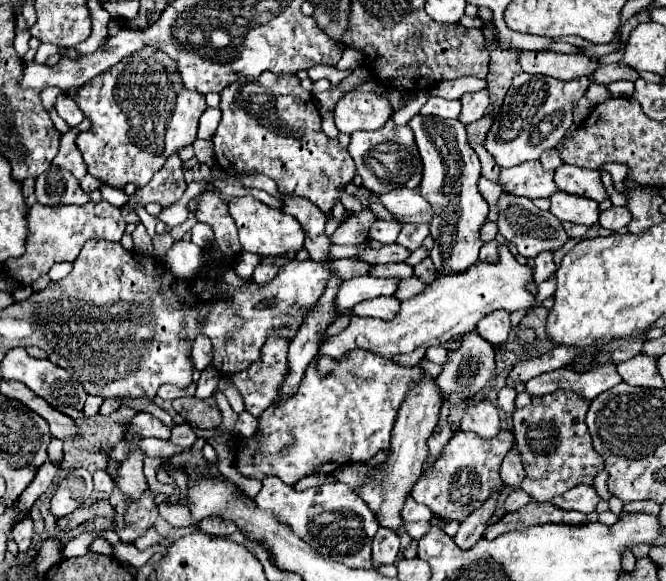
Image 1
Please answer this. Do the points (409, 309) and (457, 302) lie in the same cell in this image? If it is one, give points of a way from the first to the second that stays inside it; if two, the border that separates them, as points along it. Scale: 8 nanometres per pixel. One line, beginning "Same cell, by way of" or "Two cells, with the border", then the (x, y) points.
Same cell, by way of (433, 305)

